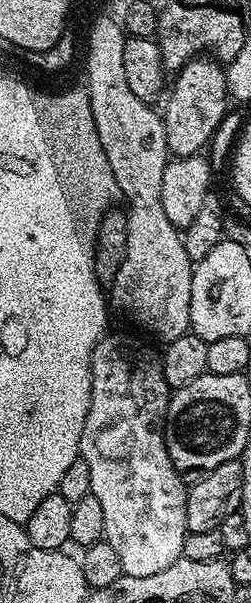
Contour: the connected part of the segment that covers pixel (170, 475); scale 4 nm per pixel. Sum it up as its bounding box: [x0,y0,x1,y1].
[79,331,189,578]

